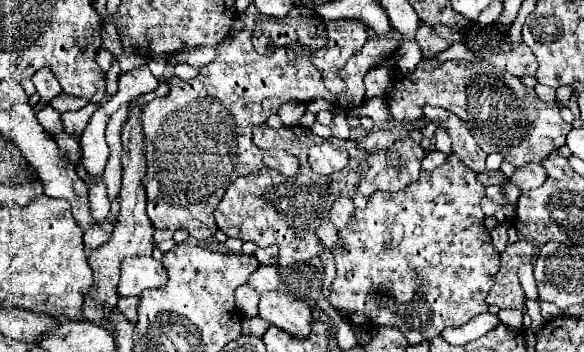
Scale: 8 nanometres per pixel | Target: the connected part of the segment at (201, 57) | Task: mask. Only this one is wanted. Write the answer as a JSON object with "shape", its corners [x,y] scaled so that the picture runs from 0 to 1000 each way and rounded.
{"shape":[[[361,128],[361,134],[341,134],[341,139],[327,139],[327,145],[313,145],[296,156],[288,173],[289,185],[300,190],[305,179],[320,179],[327,190],[344,196],[348,185],[354,185],[365,162],[372,162],[375,151],[375,128]]]}

